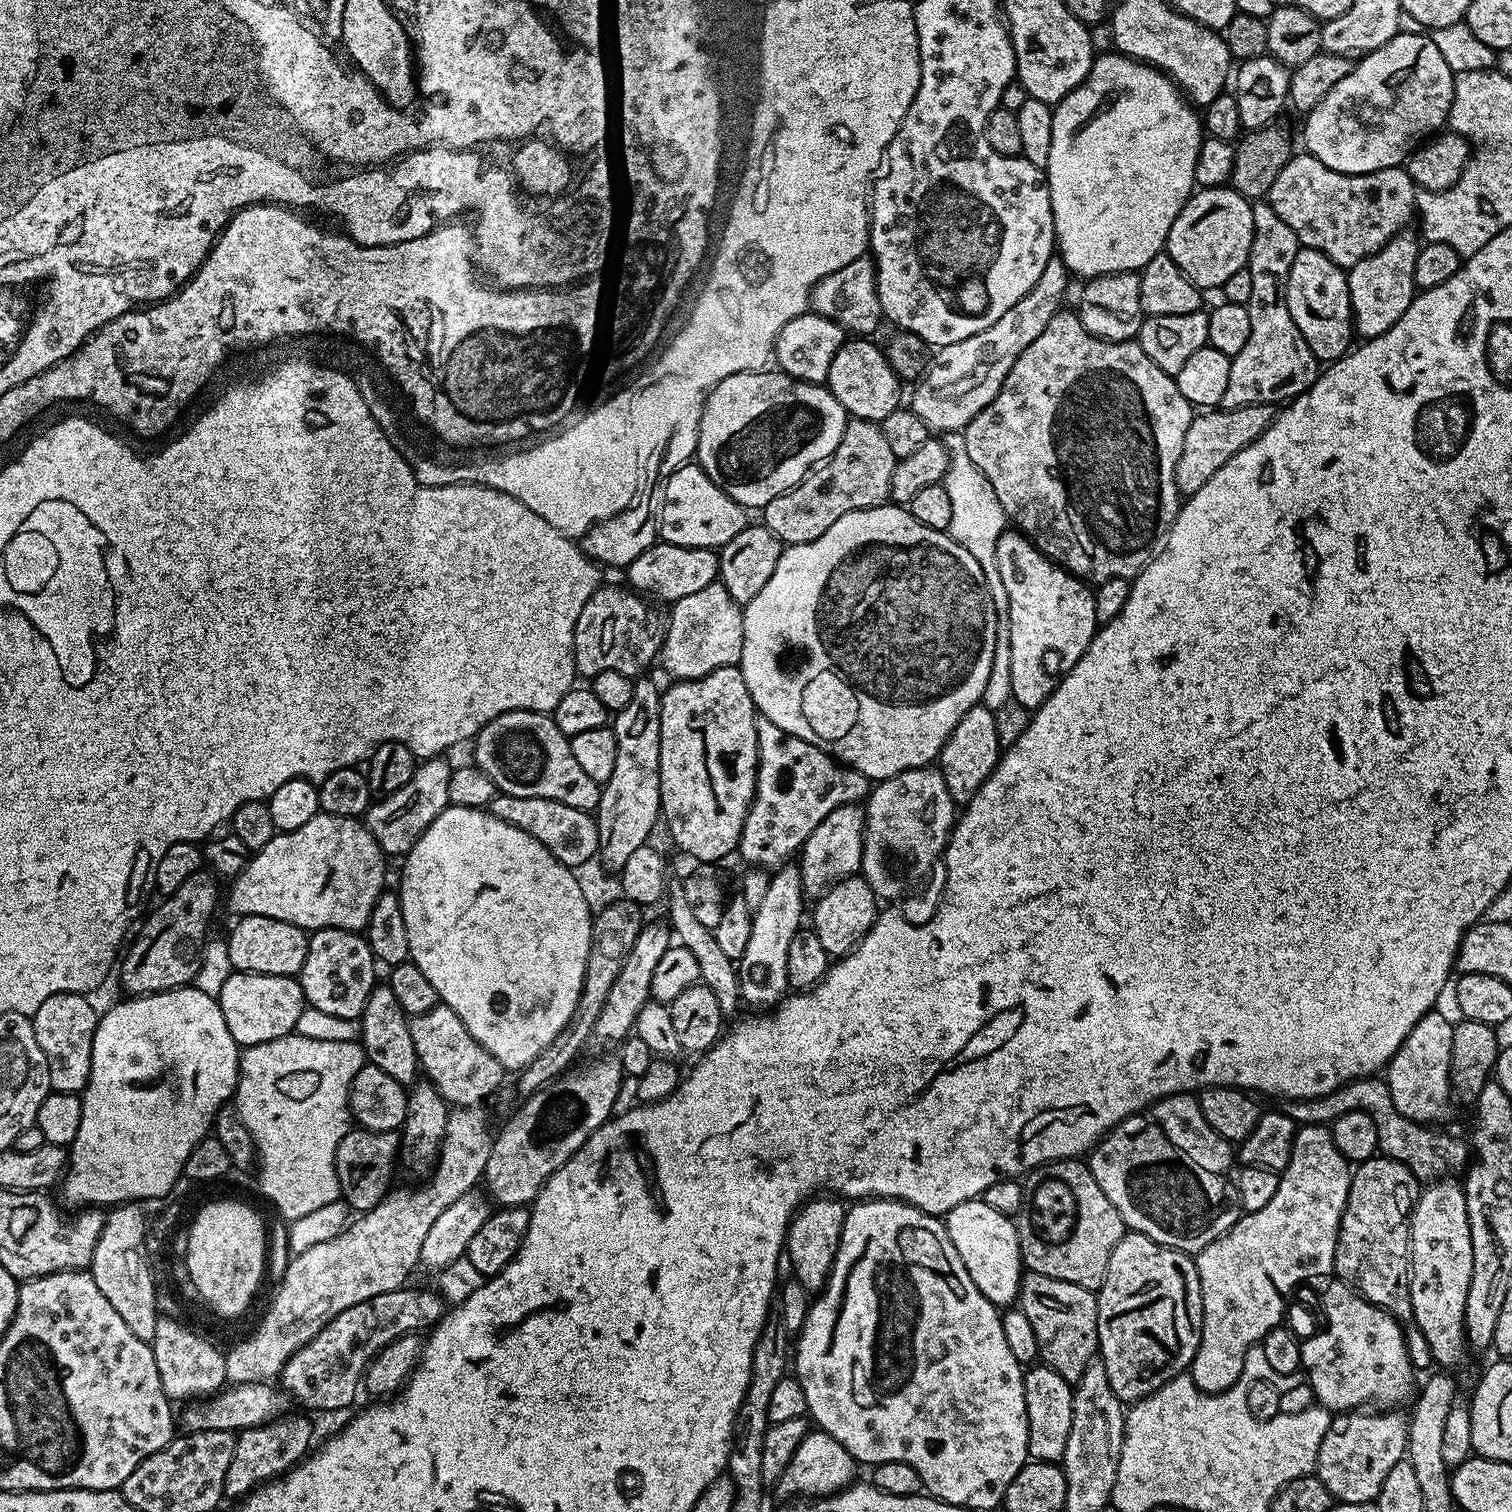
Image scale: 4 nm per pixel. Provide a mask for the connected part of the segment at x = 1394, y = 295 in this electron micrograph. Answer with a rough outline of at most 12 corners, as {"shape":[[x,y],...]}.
{"shape":[[1405,230],[1347,269],[1357,337],[1386,334],[1418,291]]}

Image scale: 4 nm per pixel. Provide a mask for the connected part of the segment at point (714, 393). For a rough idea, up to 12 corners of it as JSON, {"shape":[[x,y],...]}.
{"shape":[[730,374],[707,394],[703,472],[762,510],[838,450],[824,384]]}

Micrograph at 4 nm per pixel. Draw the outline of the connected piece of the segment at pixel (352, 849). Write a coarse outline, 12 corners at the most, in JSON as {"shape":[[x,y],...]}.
{"shape":[[350,816],[276,834],[231,881],[237,917],[363,933],[386,857]]}

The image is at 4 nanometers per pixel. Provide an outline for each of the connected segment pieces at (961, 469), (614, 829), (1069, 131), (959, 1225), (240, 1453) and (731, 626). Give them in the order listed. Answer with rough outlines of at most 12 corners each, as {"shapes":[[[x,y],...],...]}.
{"shapes":[[[960,432],[943,437],[950,466],[948,535],[986,574],[994,666],[982,701],[1012,698],[1008,599],[998,574],[1006,517]],[[637,679],[610,727],[614,771],[594,813],[619,873],[660,811],[661,685]],[[1115,50],[1052,109],[1073,277],[1137,272],[1196,188],[1202,120]],[[962,1202],[946,1227],[991,1304],[1015,1305],[1022,1279],[1015,1219]],[[285,1414],[243,1429],[224,1495],[243,1498],[308,1455],[312,1424]],[[717,582],[671,605],[676,680],[739,665],[744,609]]]}

